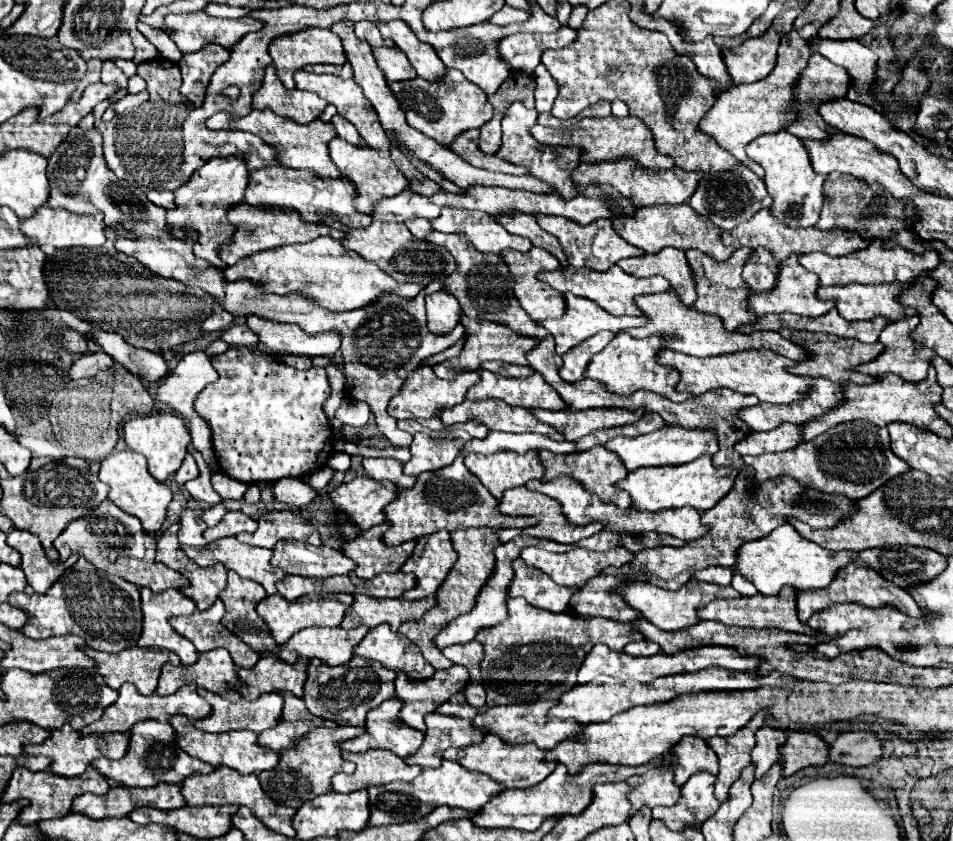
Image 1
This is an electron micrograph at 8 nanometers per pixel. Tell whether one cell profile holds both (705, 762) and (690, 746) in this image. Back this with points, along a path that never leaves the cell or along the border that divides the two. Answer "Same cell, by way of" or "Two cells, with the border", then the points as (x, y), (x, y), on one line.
Same cell, by way of (696, 755)

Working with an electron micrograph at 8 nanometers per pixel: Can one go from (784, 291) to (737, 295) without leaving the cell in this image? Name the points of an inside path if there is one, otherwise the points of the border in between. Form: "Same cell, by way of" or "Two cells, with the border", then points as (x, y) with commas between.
Two cells, with the border (750, 291), (747, 299), (747, 309), (750, 310), (751, 313), (756, 314), (756, 316)

